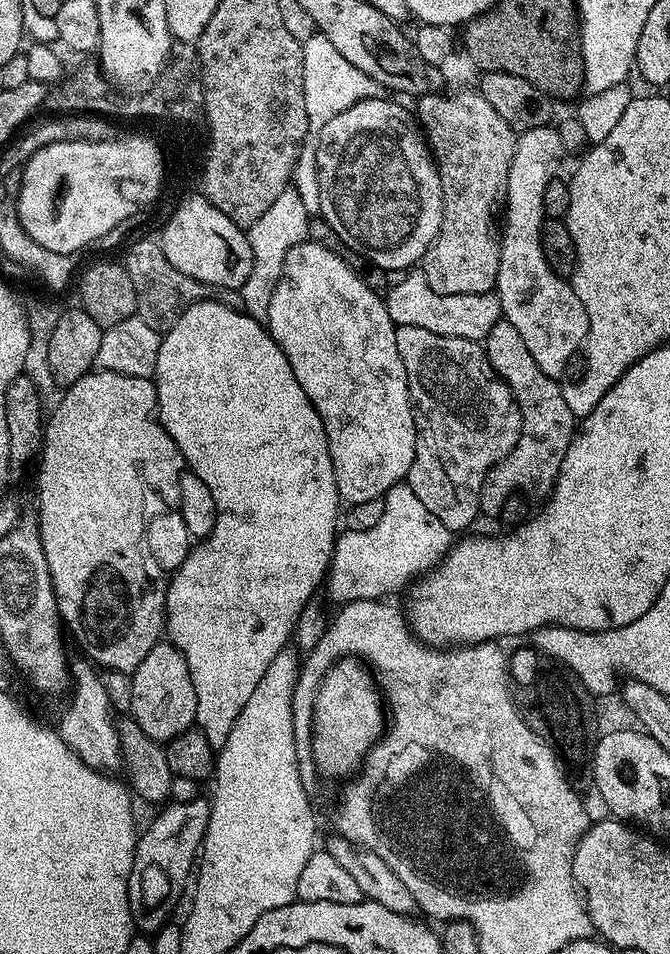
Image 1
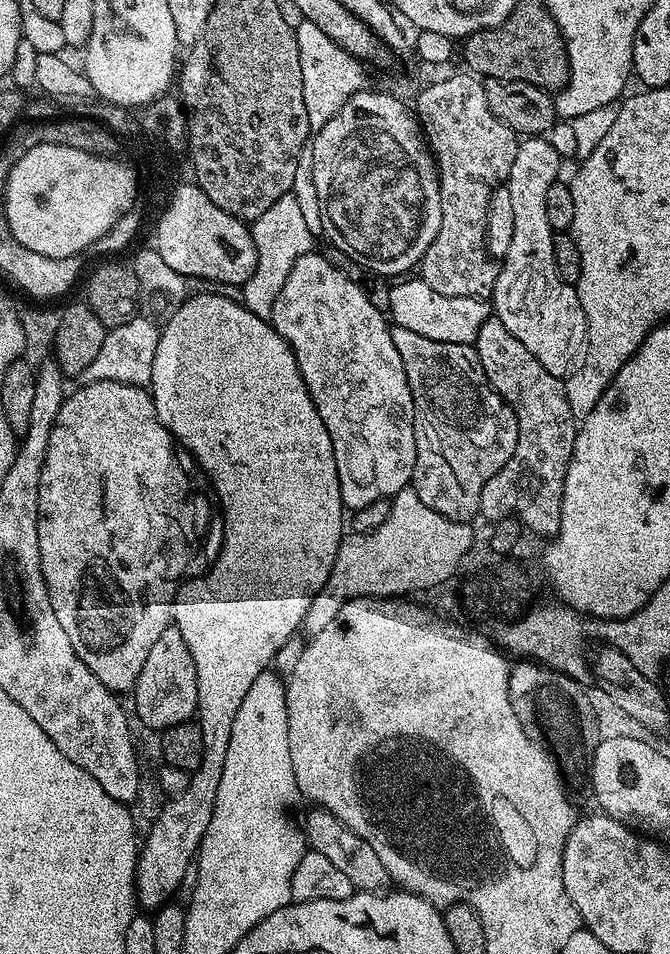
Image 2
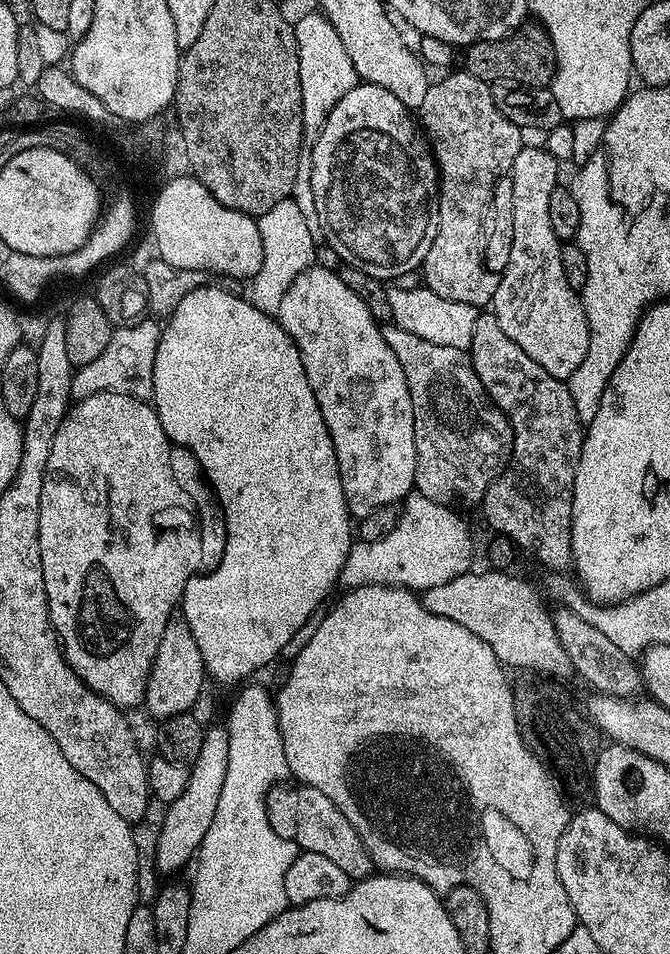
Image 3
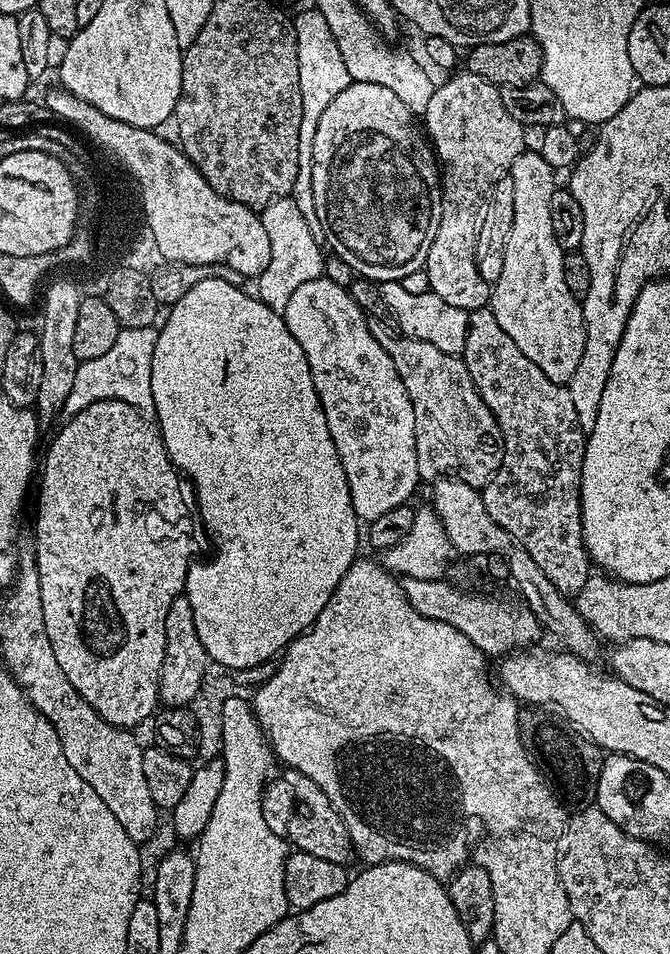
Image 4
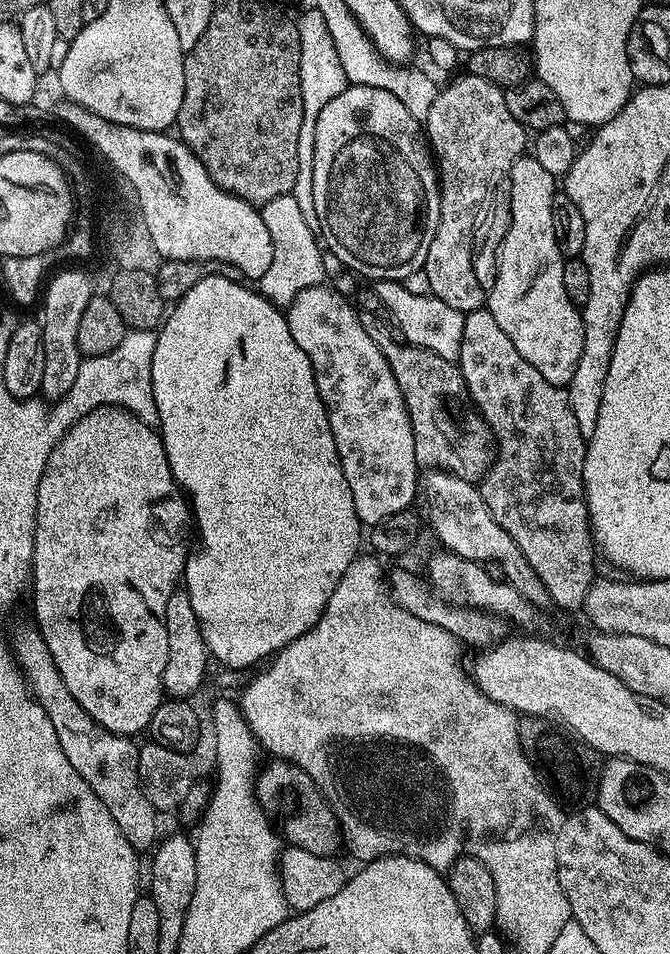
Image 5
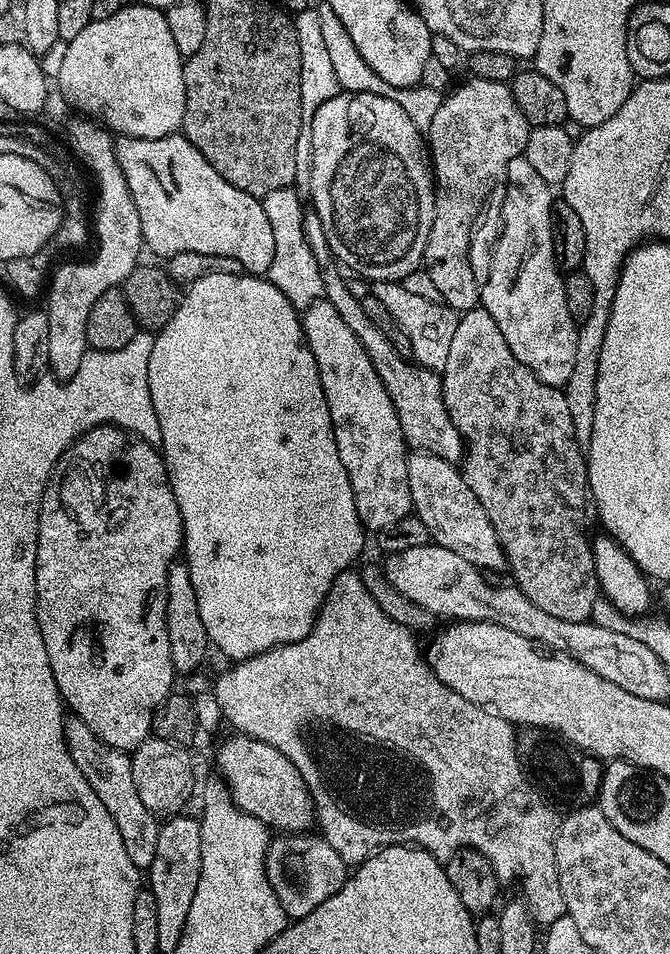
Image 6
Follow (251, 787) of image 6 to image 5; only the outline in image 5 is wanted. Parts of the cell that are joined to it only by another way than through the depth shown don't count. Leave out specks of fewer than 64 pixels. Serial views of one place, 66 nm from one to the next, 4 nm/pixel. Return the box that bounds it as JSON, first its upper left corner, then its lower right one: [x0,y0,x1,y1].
[255,758,342,856]

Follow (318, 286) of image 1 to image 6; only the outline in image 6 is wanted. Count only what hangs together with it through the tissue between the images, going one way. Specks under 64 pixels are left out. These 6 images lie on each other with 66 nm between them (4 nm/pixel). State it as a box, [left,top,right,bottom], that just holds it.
[302,298,413,534]

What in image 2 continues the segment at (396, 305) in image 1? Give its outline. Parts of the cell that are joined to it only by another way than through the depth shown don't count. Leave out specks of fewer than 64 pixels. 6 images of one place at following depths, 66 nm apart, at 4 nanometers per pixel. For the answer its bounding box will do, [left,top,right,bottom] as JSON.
[387,278,490,345]

